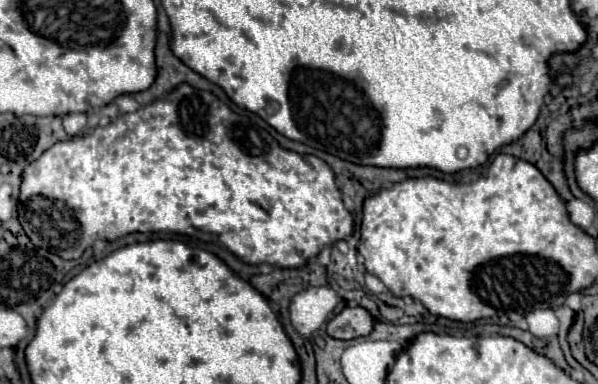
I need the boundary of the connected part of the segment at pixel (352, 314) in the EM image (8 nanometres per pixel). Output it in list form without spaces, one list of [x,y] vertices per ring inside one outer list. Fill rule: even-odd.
[[[347,305],[339,315],[327,323],[327,335],[335,339],[357,339],[367,337],[373,331],[373,317],[359,305]]]

